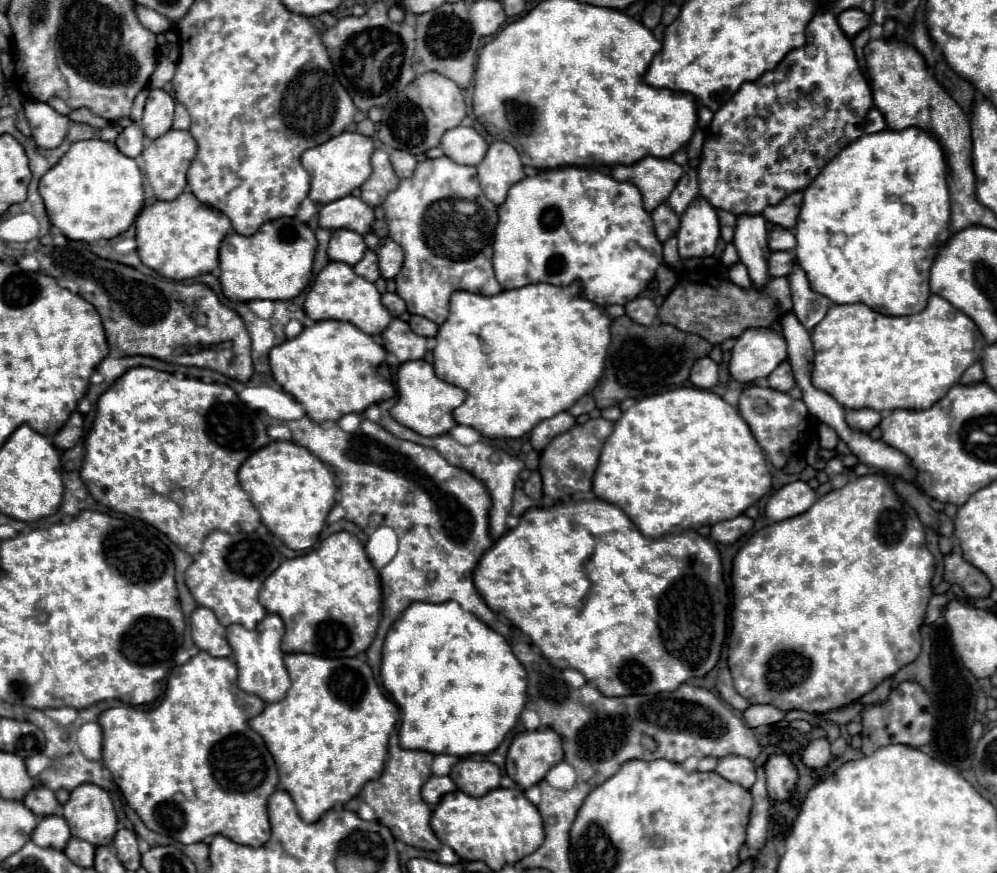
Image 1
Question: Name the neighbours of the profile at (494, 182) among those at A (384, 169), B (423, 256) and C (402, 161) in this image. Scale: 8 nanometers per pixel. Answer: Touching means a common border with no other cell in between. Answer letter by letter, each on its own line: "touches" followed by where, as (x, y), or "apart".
A: apart
B: touches (479, 182)
C: apart

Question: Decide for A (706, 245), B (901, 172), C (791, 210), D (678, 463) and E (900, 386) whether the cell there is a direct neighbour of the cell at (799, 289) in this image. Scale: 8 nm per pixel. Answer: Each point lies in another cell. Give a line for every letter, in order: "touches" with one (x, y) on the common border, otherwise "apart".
A: apart
B: touches (810, 285)
C: apart
D: apart
E: touches (822, 319)

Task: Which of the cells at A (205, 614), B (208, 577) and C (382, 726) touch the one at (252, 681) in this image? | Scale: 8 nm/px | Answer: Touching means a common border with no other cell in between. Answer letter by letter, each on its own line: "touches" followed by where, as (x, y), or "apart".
A: touches (228, 642)
B: touches (245, 626)
C: touches (289, 679)

